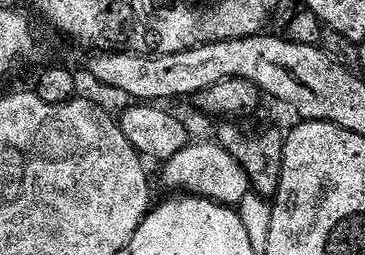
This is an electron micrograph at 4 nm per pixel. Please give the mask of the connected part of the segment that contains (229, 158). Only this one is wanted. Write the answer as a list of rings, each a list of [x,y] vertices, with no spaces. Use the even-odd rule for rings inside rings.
[[[214,141],[189,144],[177,156],[162,163],[163,182],[171,192],[182,192],[187,196],[207,199],[232,208],[238,207],[247,194],[252,193],[251,182],[245,168],[230,152],[222,150]]]

